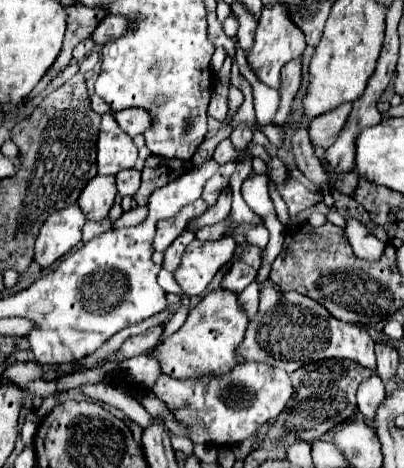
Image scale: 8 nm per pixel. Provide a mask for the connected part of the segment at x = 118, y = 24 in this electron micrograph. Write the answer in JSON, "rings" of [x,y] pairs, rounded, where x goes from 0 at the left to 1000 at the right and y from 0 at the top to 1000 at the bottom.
{"rings":[[[262,34],[243,60],[233,64],[228,73],[228,85],[243,90],[243,94],[262,94],[262,90],[277,90],[282,81],[297,81],[302,73],[317,73],[322,64],[332,64],[332,51],[327,43],[317,38],[302,38],[302,34]]]}

